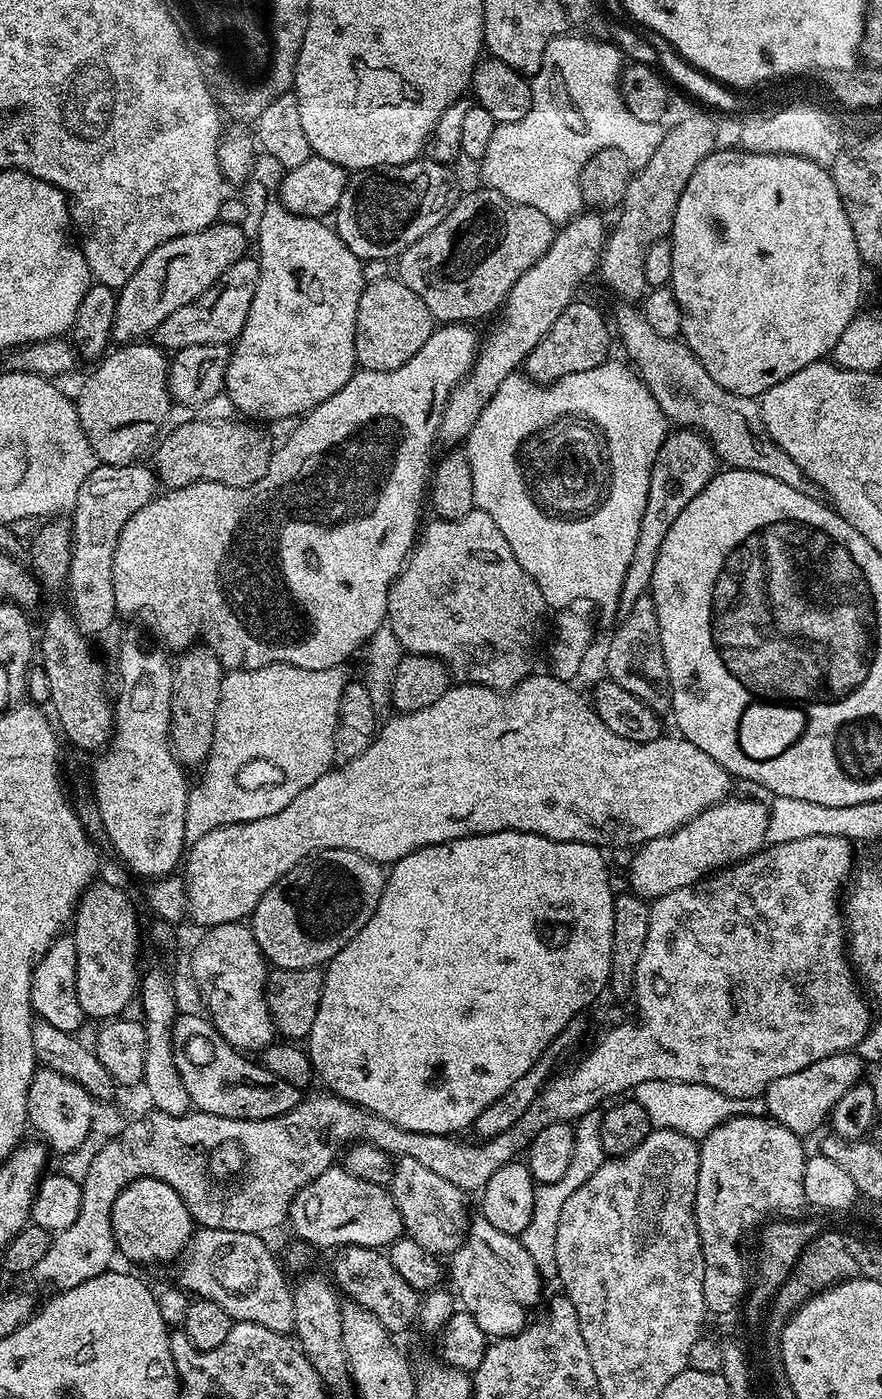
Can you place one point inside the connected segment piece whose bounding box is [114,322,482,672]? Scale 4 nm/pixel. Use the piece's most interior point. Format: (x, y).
(296, 568)

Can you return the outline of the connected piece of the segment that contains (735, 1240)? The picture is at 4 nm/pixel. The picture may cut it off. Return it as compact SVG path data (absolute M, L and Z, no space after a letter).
M767 1115L761 1116L732 1116L729 1120L718 1125L708 1136L699 1141L700 1146L700 1165L698 1166L698 1186L696 1187L696 1197L694 1198L694 1210L696 1215L696 1225L698 1226L698 1234L702 1242L702 1258L704 1259L704 1277L702 1278L702 1292L706 1298L706 1306L709 1313L727 1317L729 1314L735 1313L739 1303L744 1302L750 1287L750 1256L744 1253L744 1243L748 1240L748 1235L755 1233L769 1218L780 1217L788 1218L796 1212L800 1207L805 1207L804 1187L802 1186L802 1178L804 1177L804 1161L806 1159L806 1151L804 1152L805 1141L801 1137L794 1135L790 1130L786 1130L786 1126L773 1122Z

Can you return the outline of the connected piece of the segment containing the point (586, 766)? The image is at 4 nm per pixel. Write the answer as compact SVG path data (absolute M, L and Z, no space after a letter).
M551 674L530 675L516 688L507 690L456 682L448 687L442 698L438 698L438 702L434 702L434 706L422 706L422 710L389 715L379 725L375 740L368 749L357 757L345 759L340 764L341 768L329 768L326 774L322 774L322 778L318 778L318 782L306 786L302 794L292 798L284 810L278 810L278 814L270 814L270 818L258 818L241 824L227 824L218 830L210 830L210 834L202 834L198 842L190 845L186 852L186 863L183 865L185 868L182 868L184 885L188 888L190 920L201 924L201 929L204 930L219 924L247 921L258 906L262 894L266 894L266 890L270 890L270 886L274 886L278 878L285 876L295 864L301 864L312 853L320 852L324 848L354 850L366 858L375 860L381 866L391 866L419 848L450 842L463 836L485 836L491 832L533 832L551 840L573 840L609 850L608 848L614 847L615 844L639 846L646 840L669 836L695 816L702 814L702 810L717 804L719 800L729 799L731 792L728 791L734 784L733 777L728 775L725 768L718 766L718 762L714 762L710 754L698 750L694 742L685 740L679 734L661 734L654 742L630 742L630 738L618 738L618 734L611 732L602 722L602 718L598 718L591 703L585 697L583 700L572 687L571 683L559 680Z

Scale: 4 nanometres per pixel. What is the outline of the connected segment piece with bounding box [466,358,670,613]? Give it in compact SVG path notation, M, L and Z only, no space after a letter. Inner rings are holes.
M609 358L602 366L594 366L594 370L578 370L578 374L566 374L549 385L537 384L527 374L510 375L502 386L498 386L494 398L490 398L478 422L474 422L474 430L470 430L466 441L476 507L494 518L498 530L502 530L502 538L510 542L510 550L514 550L522 570L526 570L526 574L534 578L538 590L542 590L544 603L549 609L568 610L582 606L578 604L597 604L602 611L615 613L620 607L622 580L626 578L626 570L630 570L630 558L638 543L638 528L642 526L642 510L646 510L650 474L670 431L670 421L662 414L662 406L654 402L654 394L650 394L639 375L627 363L624 364ZM561 418L585 418L595 425L606 443L610 467L608 490L599 508L583 518L549 515L528 487L521 464L522 445Z

